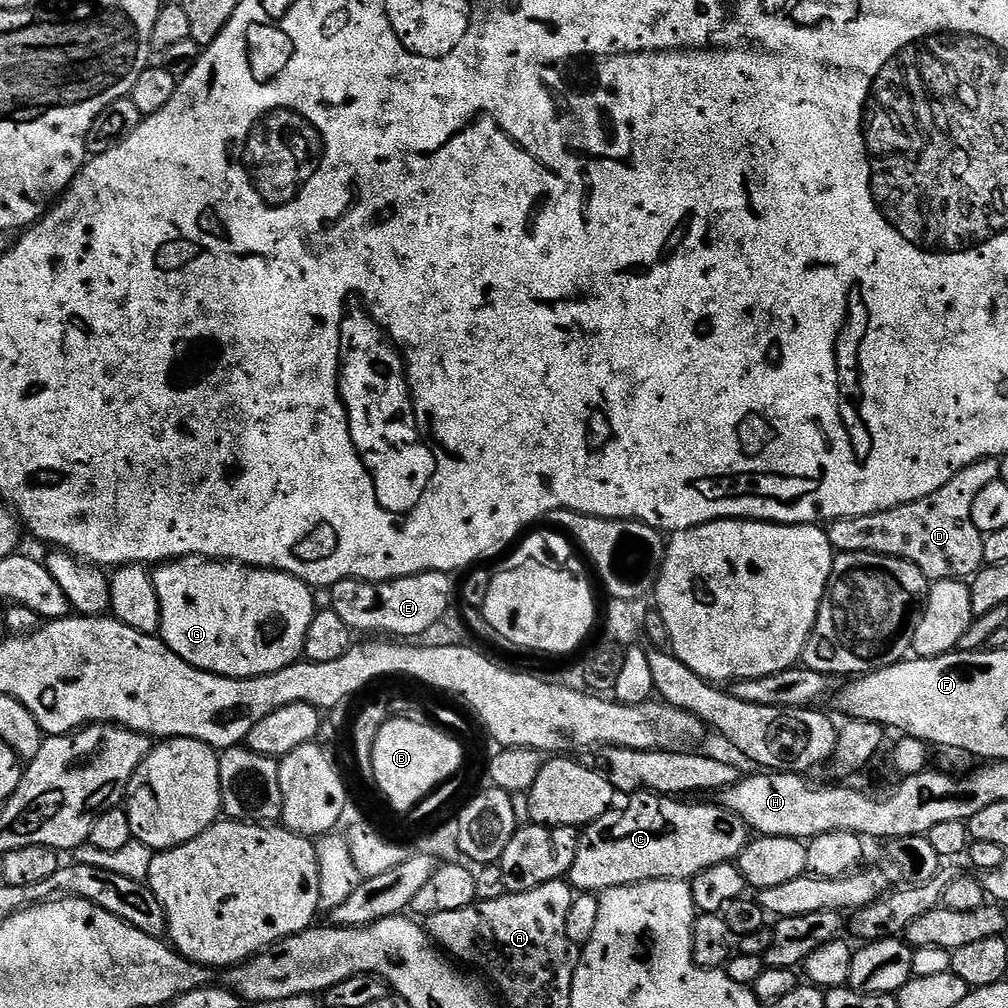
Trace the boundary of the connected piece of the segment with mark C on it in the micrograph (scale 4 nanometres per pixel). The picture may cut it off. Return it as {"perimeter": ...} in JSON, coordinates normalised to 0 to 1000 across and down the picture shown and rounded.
{"perimeter":[[[643,788],[638,791],[640,794],[631,794],[635,792],[627,792],[620,802],[616,800],[608,801],[606,806],[597,808],[597,812],[593,812],[588,817],[582,818],[578,822],[575,838],[573,839],[573,847],[569,847],[569,859],[565,859],[563,867],[563,874],[567,878],[568,882],[575,887],[594,887],[612,881],[613,879],[621,879],[622,877],[632,877],[633,875],[641,875],[642,873],[682,873],[686,874],[696,863],[700,863],[704,859],[712,859],[729,854],[733,850],[734,844],[742,838],[744,832],[744,822],[738,816],[736,812],[732,812],[732,808],[728,808],[724,804],[720,804],[717,798],[707,796],[707,798],[683,798],[682,793],[660,792],[650,788]]]}

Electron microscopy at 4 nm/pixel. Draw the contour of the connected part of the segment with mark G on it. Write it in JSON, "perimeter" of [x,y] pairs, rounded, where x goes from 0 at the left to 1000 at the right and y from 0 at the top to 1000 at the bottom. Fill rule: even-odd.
{"perimeter":[[[184,552],[182,554],[172,554],[158,561],[151,567],[151,576],[157,585],[157,597],[161,605],[157,630],[163,636],[164,641],[169,645],[173,645],[173,649],[177,649],[177,653],[181,653],[188,661],[198,663],[202,667],[210,667],[214,671],[227,671],[233,675],[246,675],[250,671],[263,671],[295,658],[302,646],[304,625],[308,625],[308,617],[314,609],[312,593],[310,592],[311,584],[307,580],[300,578],[295,571],[275,567],[268,563],[247,563],[244,560],[207,556],[201,552]]]}

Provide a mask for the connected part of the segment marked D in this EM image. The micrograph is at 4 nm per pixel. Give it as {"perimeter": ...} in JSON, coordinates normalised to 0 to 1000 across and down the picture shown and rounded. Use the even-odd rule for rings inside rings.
{"perimeter":[[[979,452],[950,466],[950,470],[938,478],[938,482],[927,486],[927,490],[919,490],[919,494],[867,510],[824,517],[819,524],[821,536],[833,550],[862,548],[903,558],[915,565],[922,577],[959,576],[977,563],[977,529],[966,522],[966,494],[970,494],[971,488],[977,482],[982,482],[982,478],[992,475],[992,462],[993,457],[989,453]]]}

